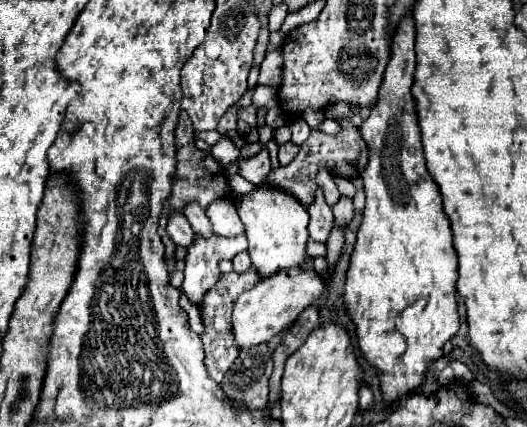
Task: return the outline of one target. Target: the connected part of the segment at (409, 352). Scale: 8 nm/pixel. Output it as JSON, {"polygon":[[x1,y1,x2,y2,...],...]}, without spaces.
{"polygon":[[413,17,399,25,395,33,395,45,391,47,391,59,379,87,377,105,371,115,361,125,361,137,369,147,369,163,363,169,365,183,365,213,363,223,357,233,357,243,351,253,351,263,347,269,345,283,345,311,355,323,357,345,361,355,377,369,381,381,381,395,387,405,393,405,413,391,423,387,427,381,427,369,431,363,443,357,443,345,459,331,457,313,457,253,453,249,453,235,443,215,443,201,437,185,425,167,421,131,415,115,415,101,411,95,413,71,415,71,415,51,413,51]]}

